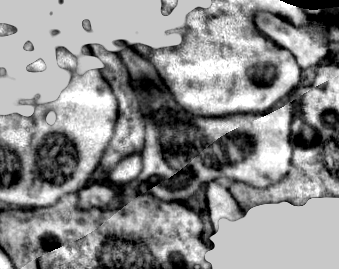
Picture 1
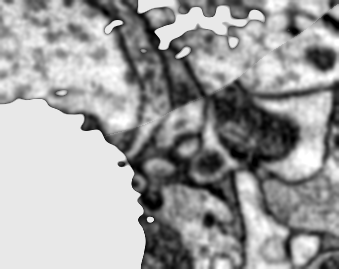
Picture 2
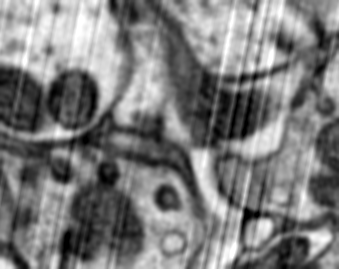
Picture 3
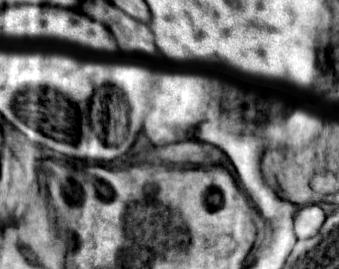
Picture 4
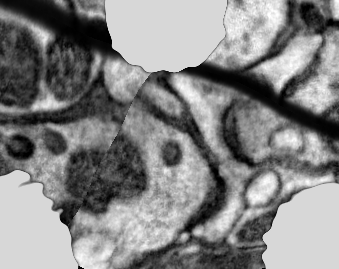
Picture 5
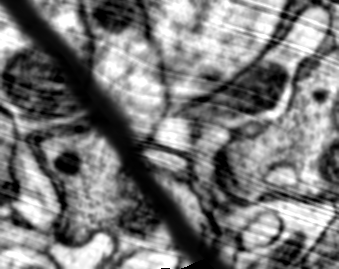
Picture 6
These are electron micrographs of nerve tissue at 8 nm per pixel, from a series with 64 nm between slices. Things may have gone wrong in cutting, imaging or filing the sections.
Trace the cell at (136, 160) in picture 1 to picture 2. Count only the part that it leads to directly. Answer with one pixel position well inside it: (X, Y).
(188, 147)

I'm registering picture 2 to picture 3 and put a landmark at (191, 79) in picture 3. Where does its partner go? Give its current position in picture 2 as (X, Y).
(231, 101)

